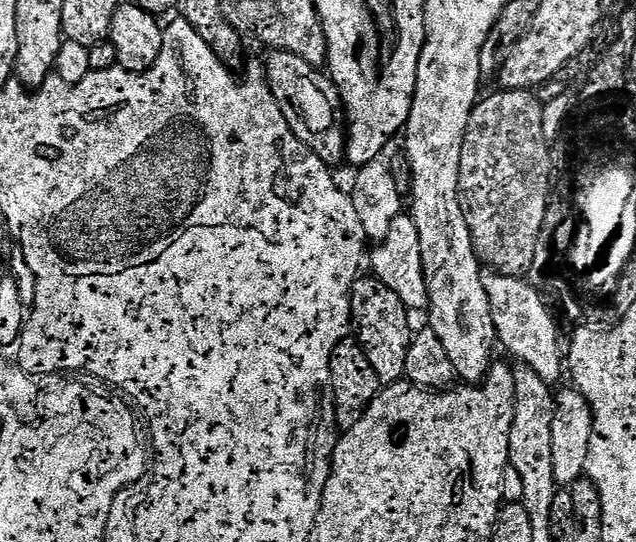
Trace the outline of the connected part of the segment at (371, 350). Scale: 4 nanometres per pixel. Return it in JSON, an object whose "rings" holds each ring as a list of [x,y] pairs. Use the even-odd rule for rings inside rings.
{"rings":[[[359,277],[350,290],[350,317],[356,342],[364,349],[368,361],[372,361],[379,384],[399,382],[406,373],[408,345],[412,338],[411,316],[400,297],[375,277]]]}

